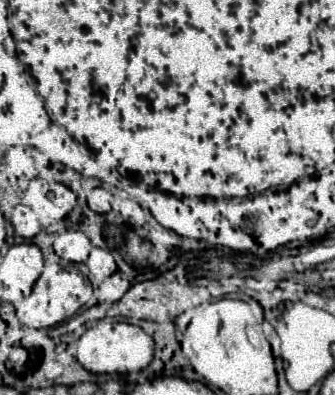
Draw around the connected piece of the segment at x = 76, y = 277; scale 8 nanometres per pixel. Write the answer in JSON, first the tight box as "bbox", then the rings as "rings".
{"bbox":[17,269,91,327],"rings":[[[59,269],[55,273],[41,273],[29,297],[19,303],[17,319],[27,327],[55,327],[67,319],[71,319],[91,297],[91,285],[85,283],[81,271]]]}

